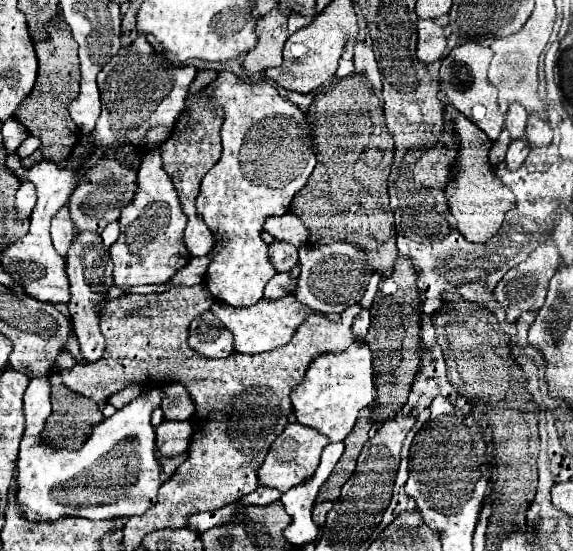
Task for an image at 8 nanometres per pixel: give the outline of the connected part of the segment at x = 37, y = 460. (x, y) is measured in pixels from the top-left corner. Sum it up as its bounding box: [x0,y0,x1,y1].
[17,378,161,522]

